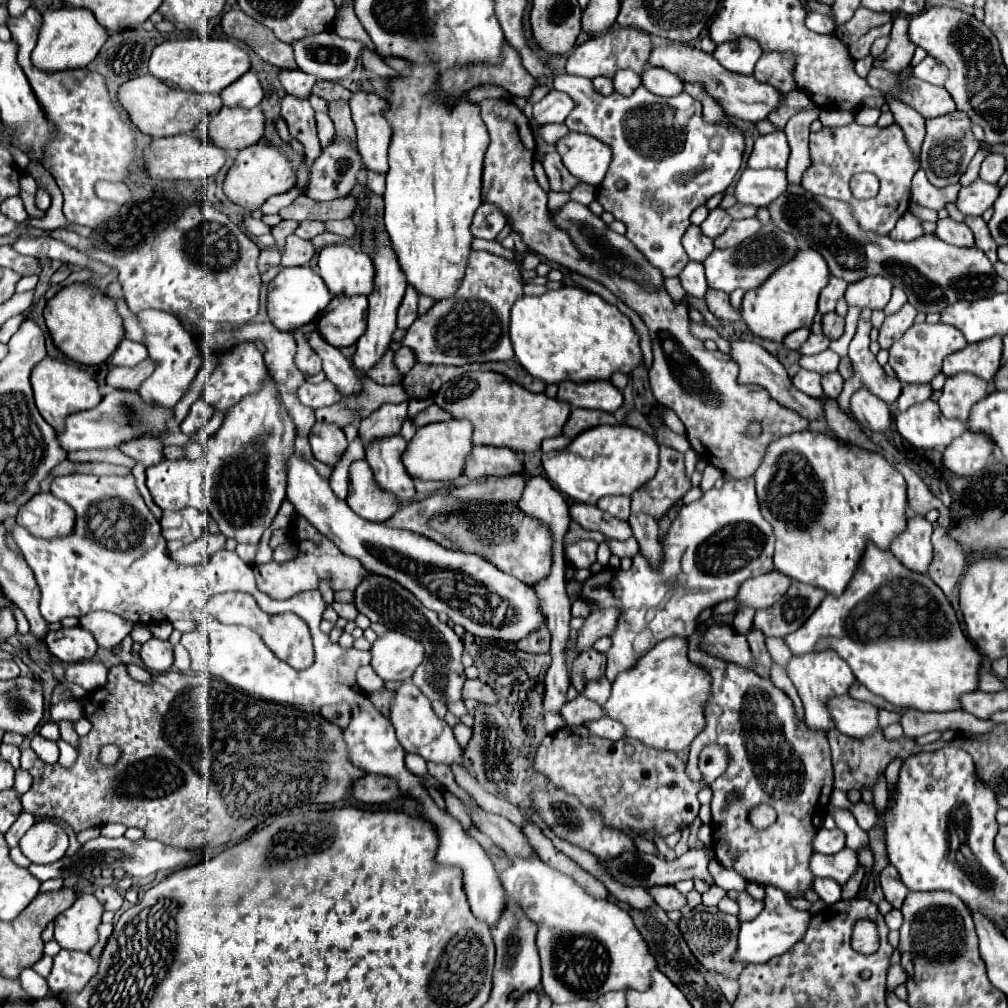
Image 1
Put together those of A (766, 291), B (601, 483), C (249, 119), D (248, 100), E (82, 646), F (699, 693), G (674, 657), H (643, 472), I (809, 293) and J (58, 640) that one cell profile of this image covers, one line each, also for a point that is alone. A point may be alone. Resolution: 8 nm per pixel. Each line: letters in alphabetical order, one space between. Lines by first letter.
A I
B H
C
D
E J
F G

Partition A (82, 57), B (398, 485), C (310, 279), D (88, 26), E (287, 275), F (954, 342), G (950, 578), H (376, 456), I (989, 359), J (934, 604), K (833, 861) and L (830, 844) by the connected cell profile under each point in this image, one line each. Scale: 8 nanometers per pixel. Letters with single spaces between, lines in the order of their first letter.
A D
B H
C E
F
G
I
J
K
L

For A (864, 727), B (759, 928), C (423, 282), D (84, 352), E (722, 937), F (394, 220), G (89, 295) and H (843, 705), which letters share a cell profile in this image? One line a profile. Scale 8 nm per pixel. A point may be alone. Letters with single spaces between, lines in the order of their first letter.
A H
B
C F
D G
E

